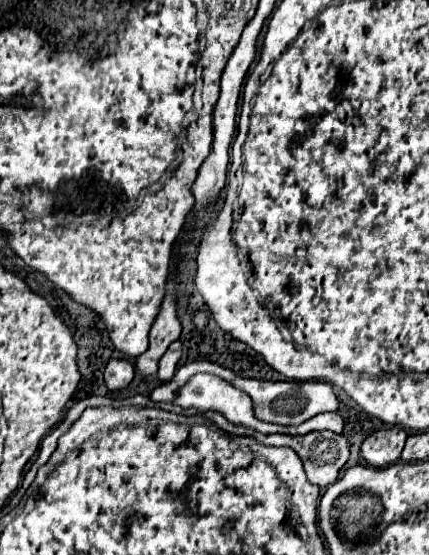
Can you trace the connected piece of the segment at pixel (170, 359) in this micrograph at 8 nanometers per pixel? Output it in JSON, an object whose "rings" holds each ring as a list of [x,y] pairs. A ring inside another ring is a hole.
{"rings":[[[175,341],[175,343],[167,349],[167,353],[161,357],[161,361],[159,361],[157,379],[159,379],[161,383],[169,383],[169,379],[173,377],[177,365],[179,365],[179,359],[181,359],[181,343]]]}

